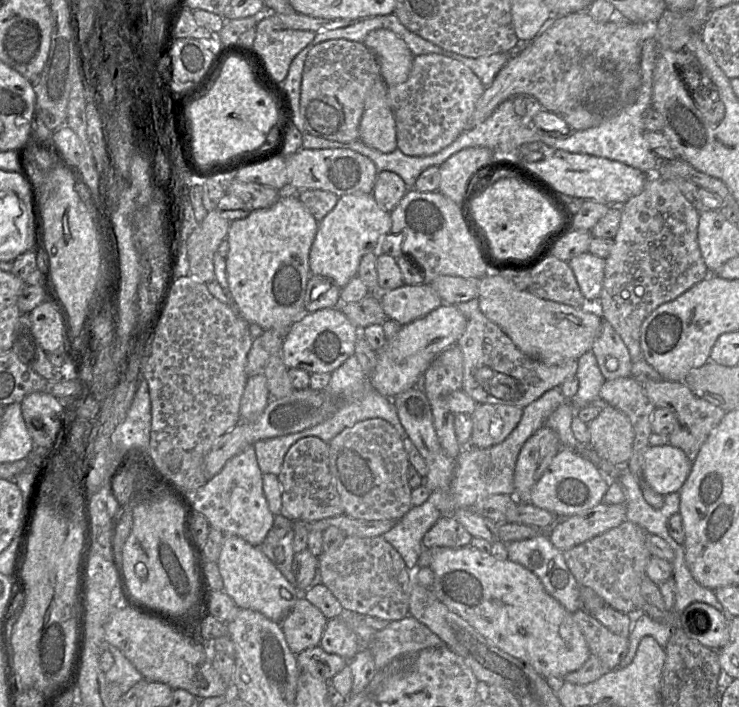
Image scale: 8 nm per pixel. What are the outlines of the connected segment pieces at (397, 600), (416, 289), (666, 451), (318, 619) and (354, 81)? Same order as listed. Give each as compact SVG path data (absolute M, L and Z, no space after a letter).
M345 536L337 549L323 551L317 559L322 584L338 599L343 609L387 621L409 615L409 569L382 536Z
M430 284L406 285L379 293L380 304L387 318L403 326L426 316L442 305Z
M671 444L649 446L644 454L643 477L657 493L679 492L687 480L692 462L685 452Z
M300 596L280 623L290 650L298 654L306 648L319 646L327 620L320 609Z
M336 39L315 45L305 58L301 78L300 114L305 131L330 141L357 140L367 95L380 80L375 55L362 42Z

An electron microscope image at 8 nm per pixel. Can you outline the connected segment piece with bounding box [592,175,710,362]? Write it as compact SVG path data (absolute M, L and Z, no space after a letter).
M657 175L649 176L644 190L637 196L629 199L623 206L617 206L621 209L621 217L619 227L616 236L614 237L614 244L609 256L605 259L604 280L601 290L601 294L595 302L595 308L593 312L608 321L612 327L616 330L619 336L629 350L632 361L643 358L640 347L640 332L641 326L644 320L649 316L658 306L666 302L672 301L689 290L692 286L702 281L710 275L710 272L702 259L701 252L697 241L697 229L699 221L699 211L682 195L679 189L672 183L663 179Z

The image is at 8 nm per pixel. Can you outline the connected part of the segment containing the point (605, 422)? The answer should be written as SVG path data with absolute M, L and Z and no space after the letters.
M608 405L587 426L589 445L602 459L616 466L628 465L635 433L624 413Z

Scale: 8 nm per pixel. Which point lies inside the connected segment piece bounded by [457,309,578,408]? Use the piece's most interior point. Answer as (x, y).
(495, 371)

